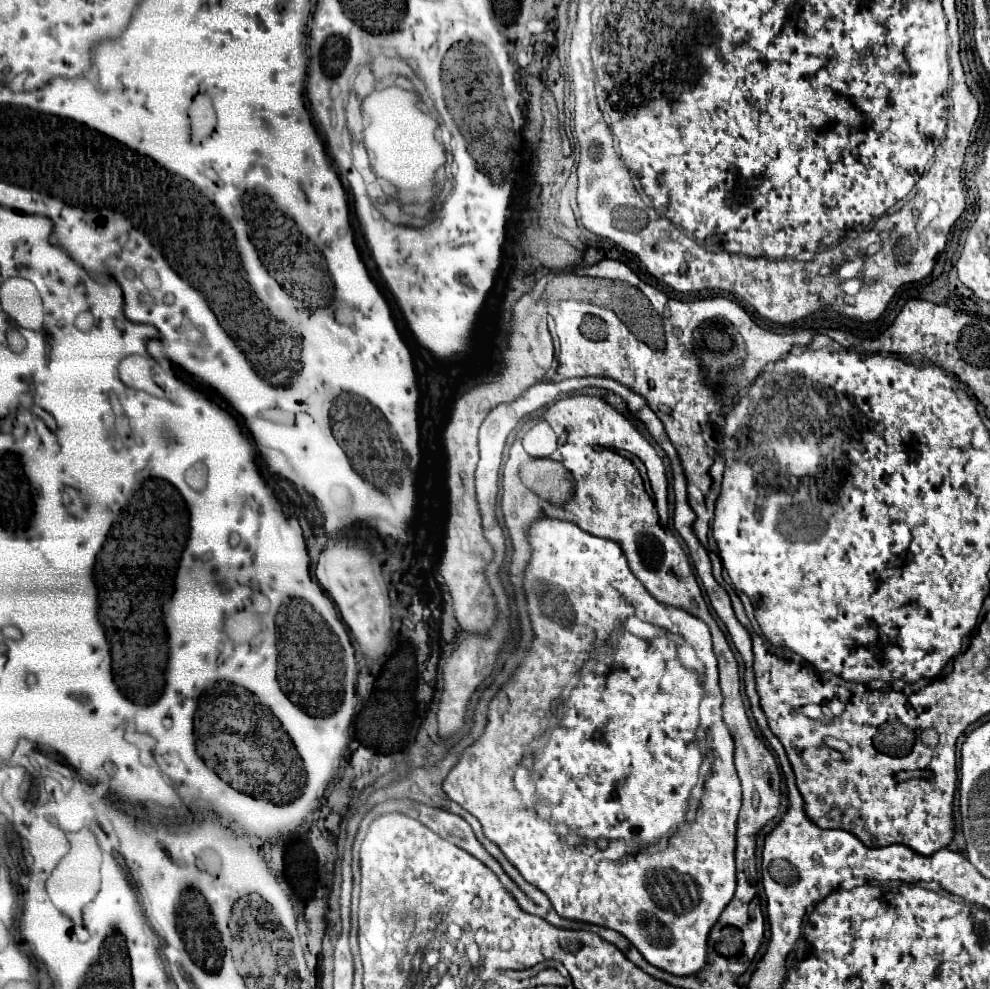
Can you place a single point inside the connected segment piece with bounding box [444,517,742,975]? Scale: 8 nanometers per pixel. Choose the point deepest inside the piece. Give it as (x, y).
(619, 760)

